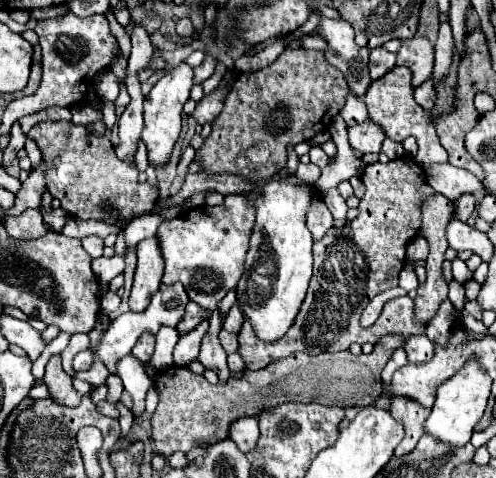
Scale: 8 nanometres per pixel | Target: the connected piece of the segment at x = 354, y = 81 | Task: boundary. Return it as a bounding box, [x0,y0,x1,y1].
[313,16,371,96]

